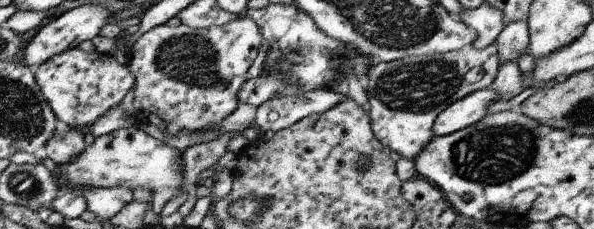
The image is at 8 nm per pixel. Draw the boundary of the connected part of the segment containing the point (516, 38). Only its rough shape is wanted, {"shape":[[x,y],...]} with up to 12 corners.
{"shape":[[525,22],[503,27],[494,39],[498,65],[527,53]]}

